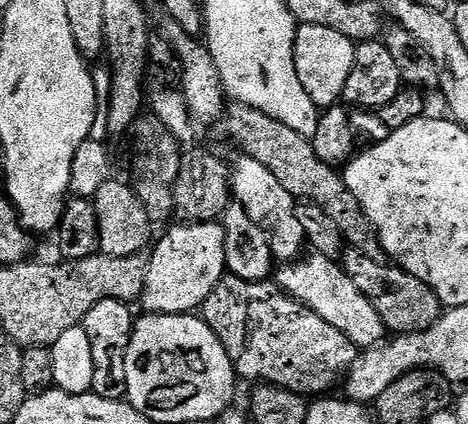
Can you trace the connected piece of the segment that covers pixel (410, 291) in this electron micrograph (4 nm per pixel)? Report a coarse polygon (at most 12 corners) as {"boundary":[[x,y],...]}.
{"boundary":[[393,263],[344,268],[395,334],[433,329],[444,306]]}

